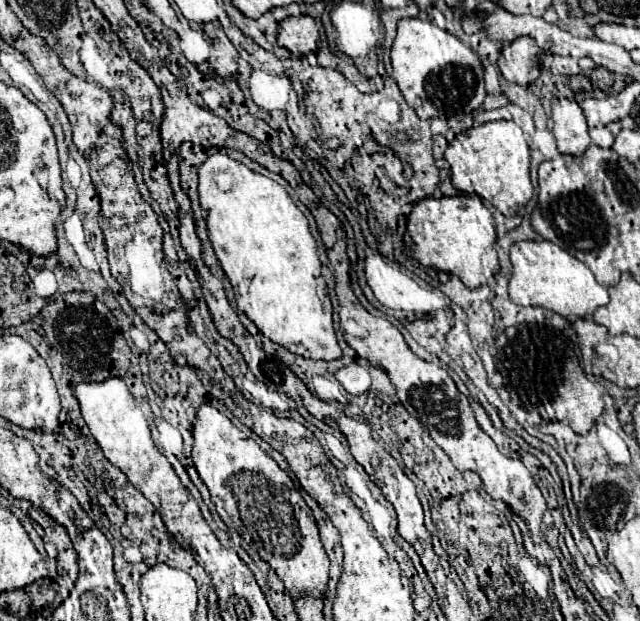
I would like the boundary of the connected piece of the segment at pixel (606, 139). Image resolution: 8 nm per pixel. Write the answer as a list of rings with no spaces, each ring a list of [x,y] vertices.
[[[615,123],[613,125],[607,125],[603,129],[591,129],[589,131],[591,139],[601,145],[601,147],[611,147],[613,145],[613,137],[615,137]]]

